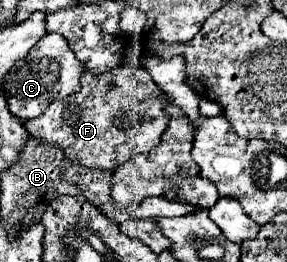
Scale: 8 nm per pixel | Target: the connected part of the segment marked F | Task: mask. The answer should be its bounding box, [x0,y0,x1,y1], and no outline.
[25,66,171,172]

